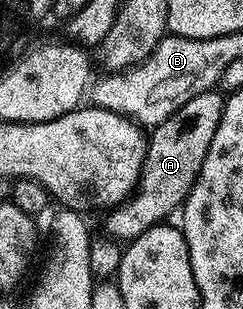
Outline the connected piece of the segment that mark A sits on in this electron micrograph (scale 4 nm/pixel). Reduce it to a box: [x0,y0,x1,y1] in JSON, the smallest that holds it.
[103,89,225,243]

